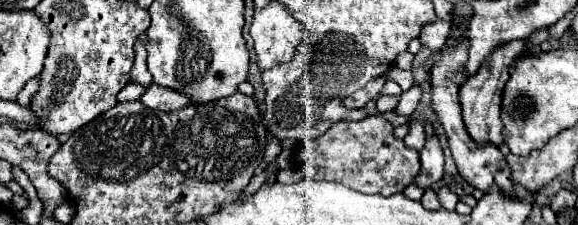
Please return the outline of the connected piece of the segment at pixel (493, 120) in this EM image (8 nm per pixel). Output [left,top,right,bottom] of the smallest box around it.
[460,40,526,144]

